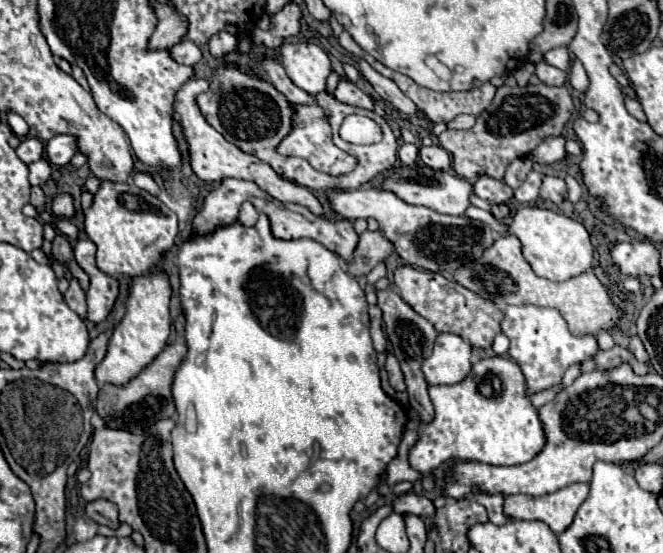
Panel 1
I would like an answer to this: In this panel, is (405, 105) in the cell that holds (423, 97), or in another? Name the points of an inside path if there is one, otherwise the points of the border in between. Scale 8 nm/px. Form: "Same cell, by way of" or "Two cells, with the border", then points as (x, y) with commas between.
Two cells, with the border (357, 60), (366, 60), (379, 74), (386, 76), (389, 80), (393, 80), (399, 87), (399, 90), (417, 105), (421, 114)

